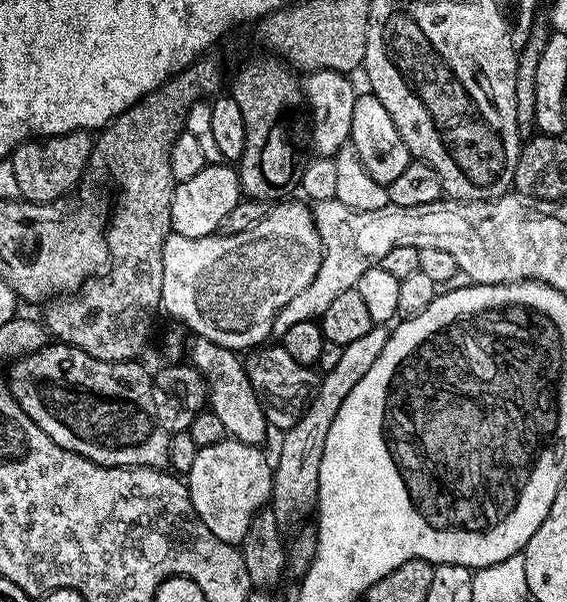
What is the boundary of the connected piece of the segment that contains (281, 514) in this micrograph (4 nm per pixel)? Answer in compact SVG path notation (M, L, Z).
M374 327L363 335L363 339L355 339L355 343L343 348L339 364L331 367L320 378L314 392L313 400L305 409L304 415L295 423L295 427L284 430L281 441L281 454L275 457L273 471L273 496L271 508L282 527L289 527L300 519L304 513L312 514L317 507L317 484L319 483L319 463L323 463L323 446L327 443L327 431L331 431L331 423L335 423L335 415L339 415L339 407L343 407L343 399L351 395L355 383L371 371L371 363L379 359L379 351L387 343L390 330L385 327Z

